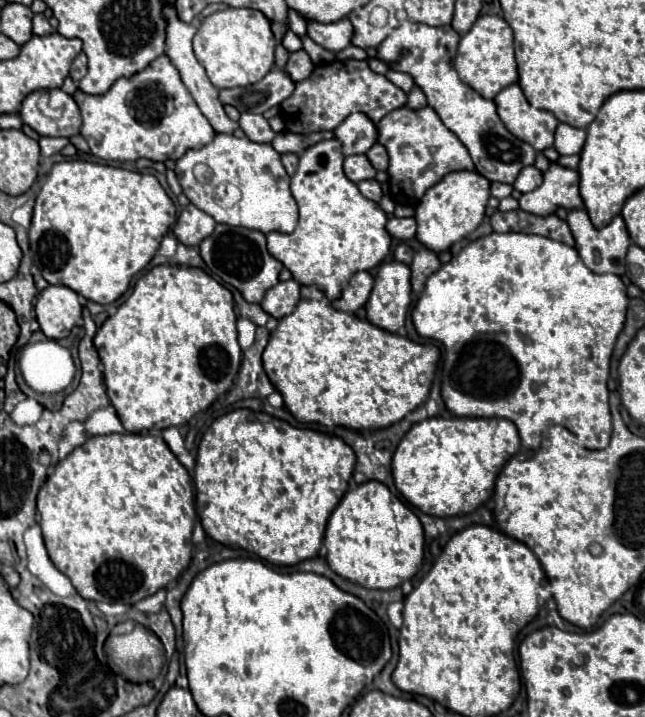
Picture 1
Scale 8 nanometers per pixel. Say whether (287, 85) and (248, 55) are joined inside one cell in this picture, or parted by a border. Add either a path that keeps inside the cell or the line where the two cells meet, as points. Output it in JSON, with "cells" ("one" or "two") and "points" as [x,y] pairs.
{"cells":"two","points":[[219,89],[231,89],[255,84],[255,82],[259,82],[259,80],[262,80],[272,69],[274,69],[274,67]]}

